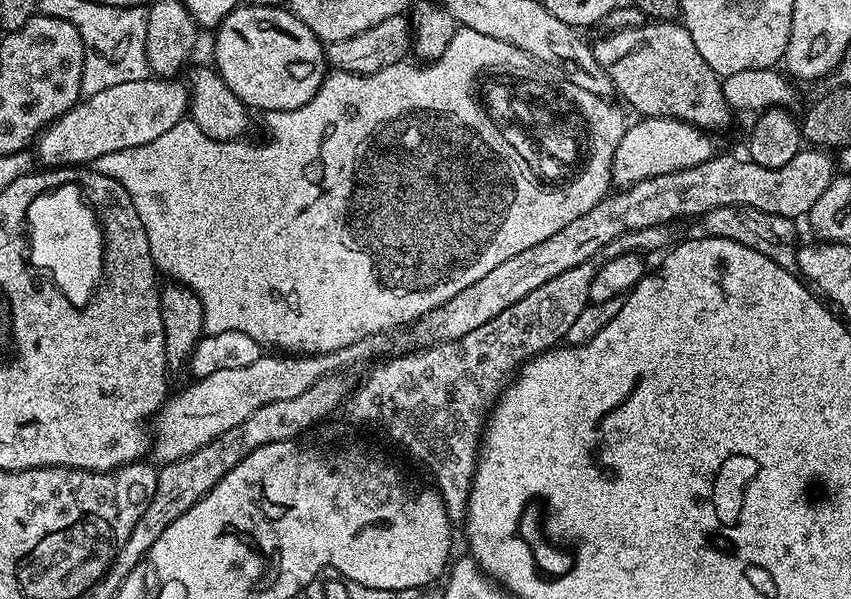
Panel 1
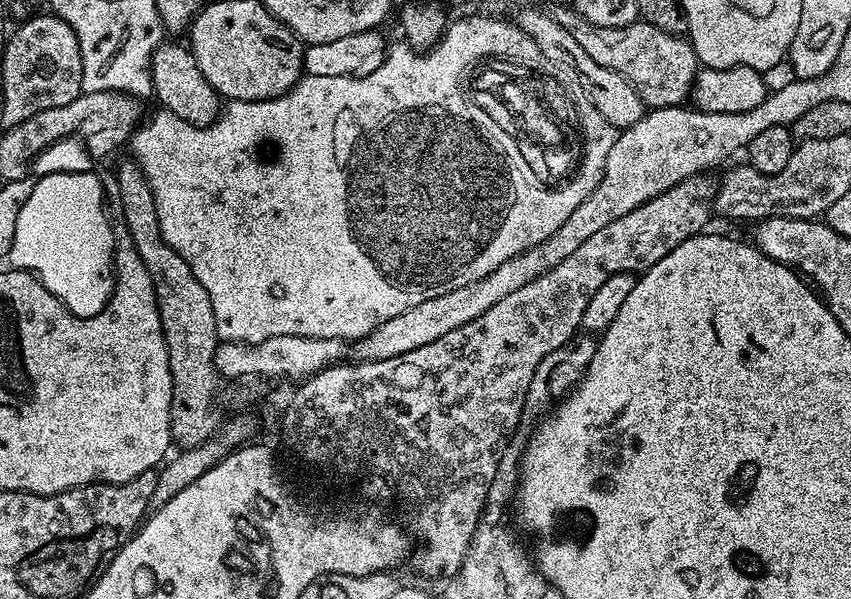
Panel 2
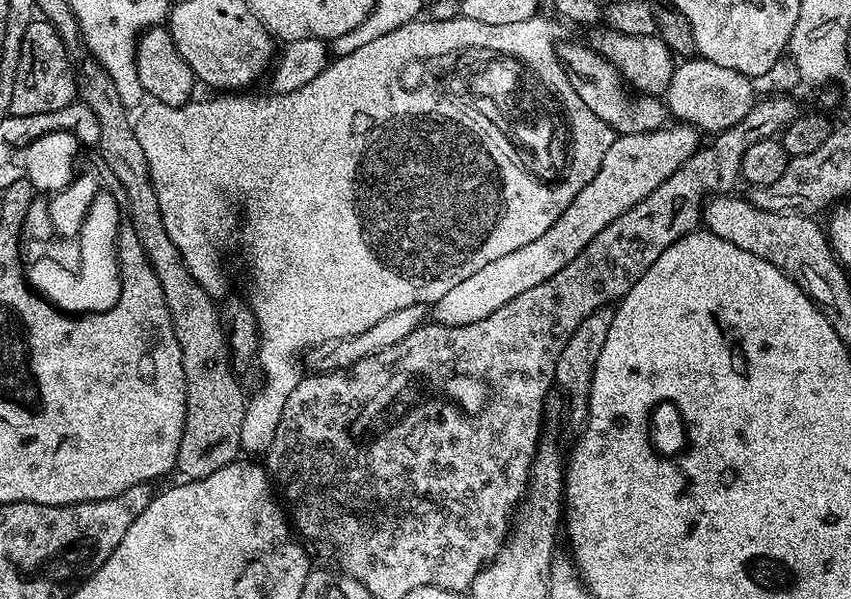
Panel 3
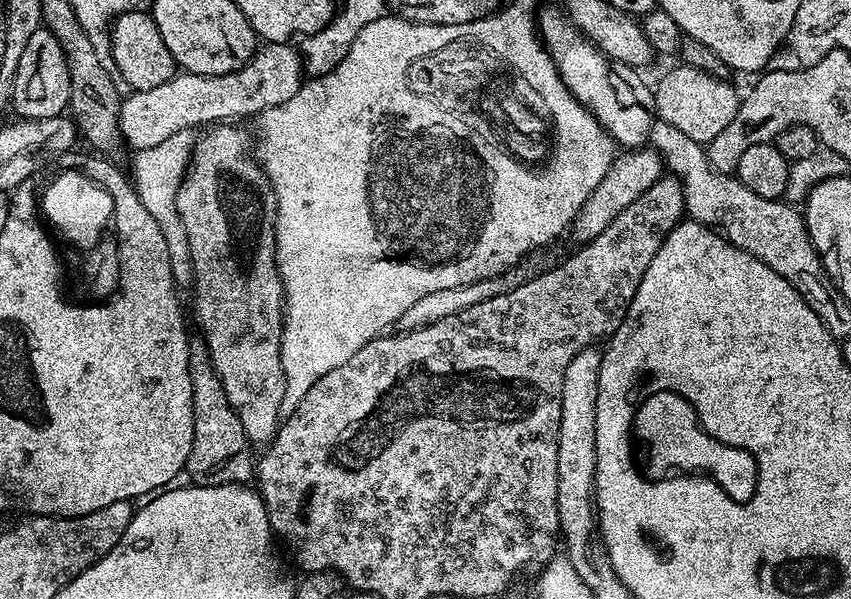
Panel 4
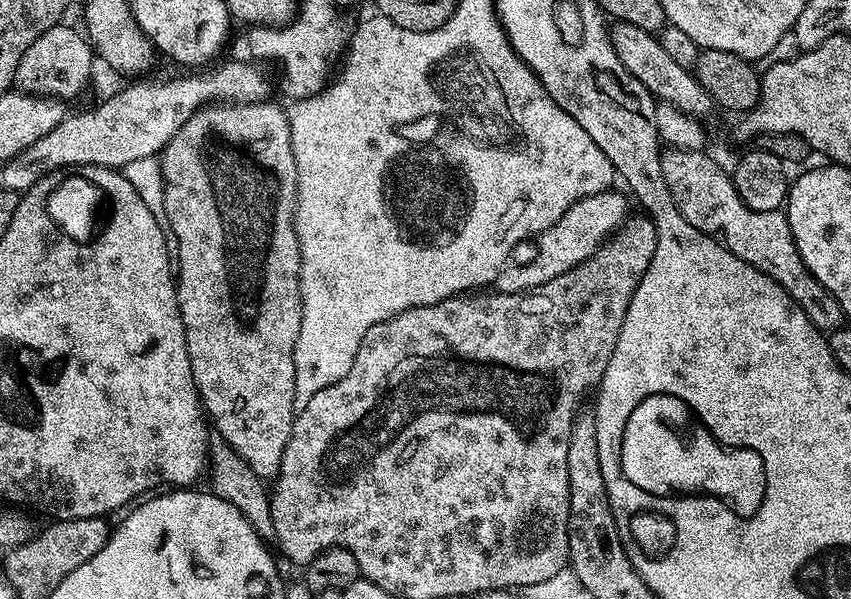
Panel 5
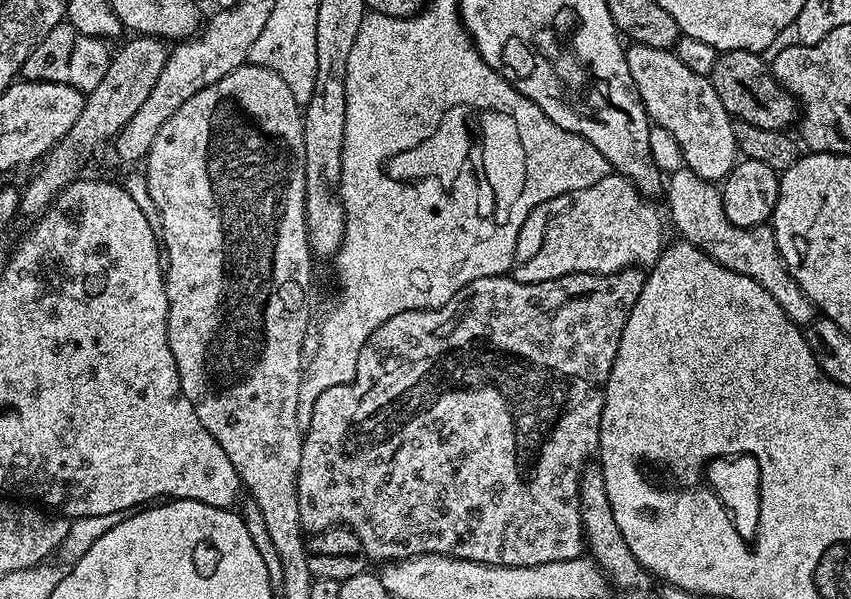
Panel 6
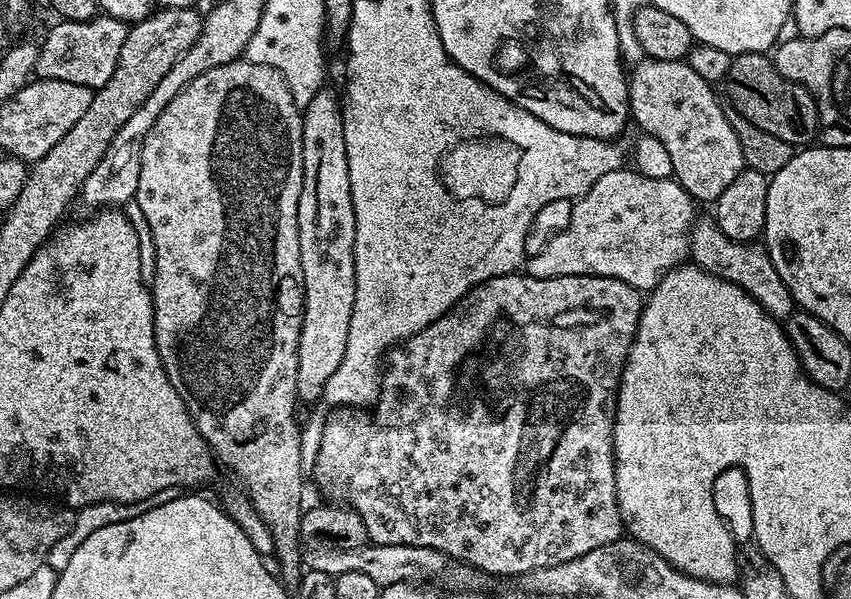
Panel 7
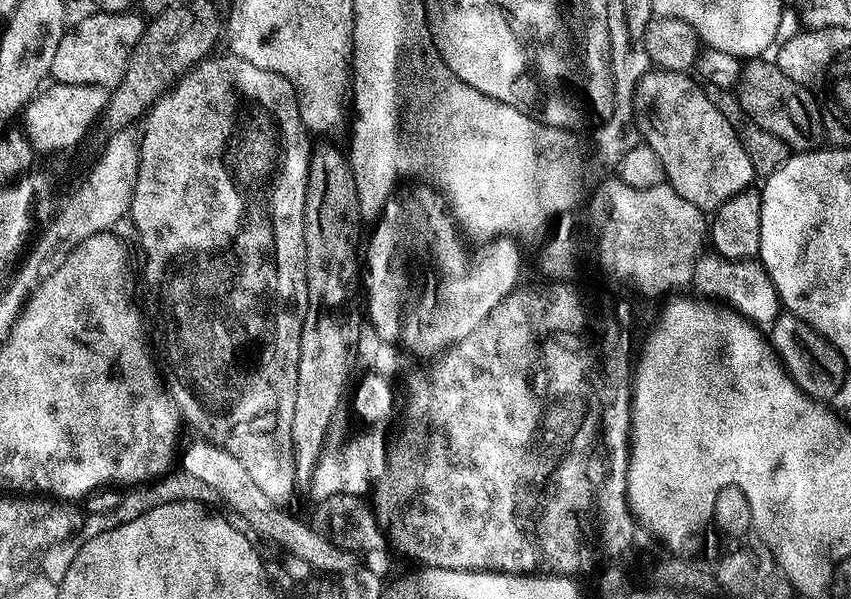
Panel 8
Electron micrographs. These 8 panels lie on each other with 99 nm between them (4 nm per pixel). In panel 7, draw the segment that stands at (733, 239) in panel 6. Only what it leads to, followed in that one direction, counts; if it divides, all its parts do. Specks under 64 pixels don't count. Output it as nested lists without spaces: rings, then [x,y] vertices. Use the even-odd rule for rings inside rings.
[[[700,218],[695,221],[690,241],[690,260],[696,267],[706,270],[711,276],[722,278],[726,282],[746,290],[746,294],[753,296],[775,320],[784,322],[792,315],[794,311],[792,295],[786,286],[786,282],[782,282],[778,270],[774,270],[774,262],[768,257],[768,249],[756,242],[741,242],[726,238],[726,234],[722,234],[722,230],[716,225],[715,219],[703,220]]]

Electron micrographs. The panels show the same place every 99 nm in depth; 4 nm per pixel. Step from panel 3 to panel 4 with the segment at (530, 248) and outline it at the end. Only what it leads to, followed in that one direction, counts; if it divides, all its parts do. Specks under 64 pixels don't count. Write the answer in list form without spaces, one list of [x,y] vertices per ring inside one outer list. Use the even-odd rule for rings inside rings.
[[[651,147],[621,151],[613,160],[610,170],[606,170],[606,178],[602,178],[602,182],[594,186],[594,192],[586,198],[578,210],[576,219],[570,225],[570,236],[572,232],[576,242],[587,242],[598,238],[598,234],[602,234],[602,230],[606,230],[609,222],[618,218],[618,214],[622,214],[622,210],[626,210],[626,206],[630,206],[634,198],[650,190],[650,186],[654,186],[654,182],[660,180],[664,171],[664,161],[661,160],[659,152]]]

